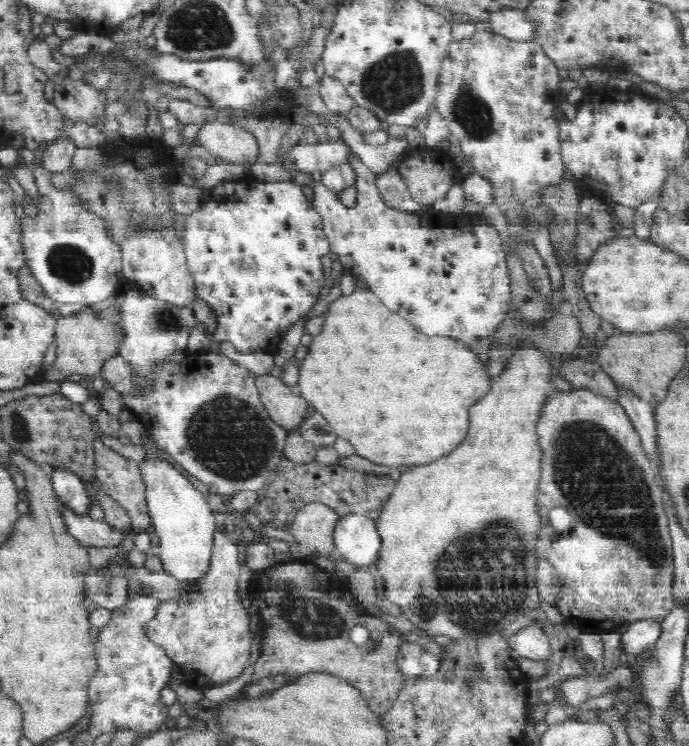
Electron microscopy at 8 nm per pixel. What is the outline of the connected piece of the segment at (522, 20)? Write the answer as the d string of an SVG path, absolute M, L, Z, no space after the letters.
M504 8L489 16L490 26L496 34L512 40L531 40L534 25L530 23L524 11L517 8Z

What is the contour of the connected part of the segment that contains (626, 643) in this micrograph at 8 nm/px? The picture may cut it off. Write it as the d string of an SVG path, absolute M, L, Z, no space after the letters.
M638 620L620 633L620 648L622 651L635 655L645 655L658 642L661 634L661 624L652 620Z

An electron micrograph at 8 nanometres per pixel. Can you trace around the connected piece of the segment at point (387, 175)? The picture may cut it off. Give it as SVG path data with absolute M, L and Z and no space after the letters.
M394 168L386 170L376 176L374 180L376 190L380 193L380 199L385 206L400 213L415 213L421 211L422 204L415 202L408 189L406 183L402 181L402 177Z

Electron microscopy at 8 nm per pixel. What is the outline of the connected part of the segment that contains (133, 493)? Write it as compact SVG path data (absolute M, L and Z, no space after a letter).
M98 434L92 438L92 446L95 454L95 476L104 492L128 511L131 516L131 524L136 532L146 529L151 524L151 516L147 507L145 480L141 471L142 462L126 458L116 450L106 447Z

